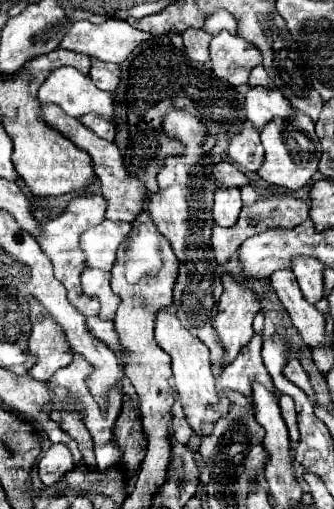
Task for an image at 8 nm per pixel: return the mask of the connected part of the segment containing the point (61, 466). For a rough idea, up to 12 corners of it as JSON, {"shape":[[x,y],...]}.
{"shape":[[51,445],[39,459],[39,477],[57,485],[75,469],[67,445]]}

